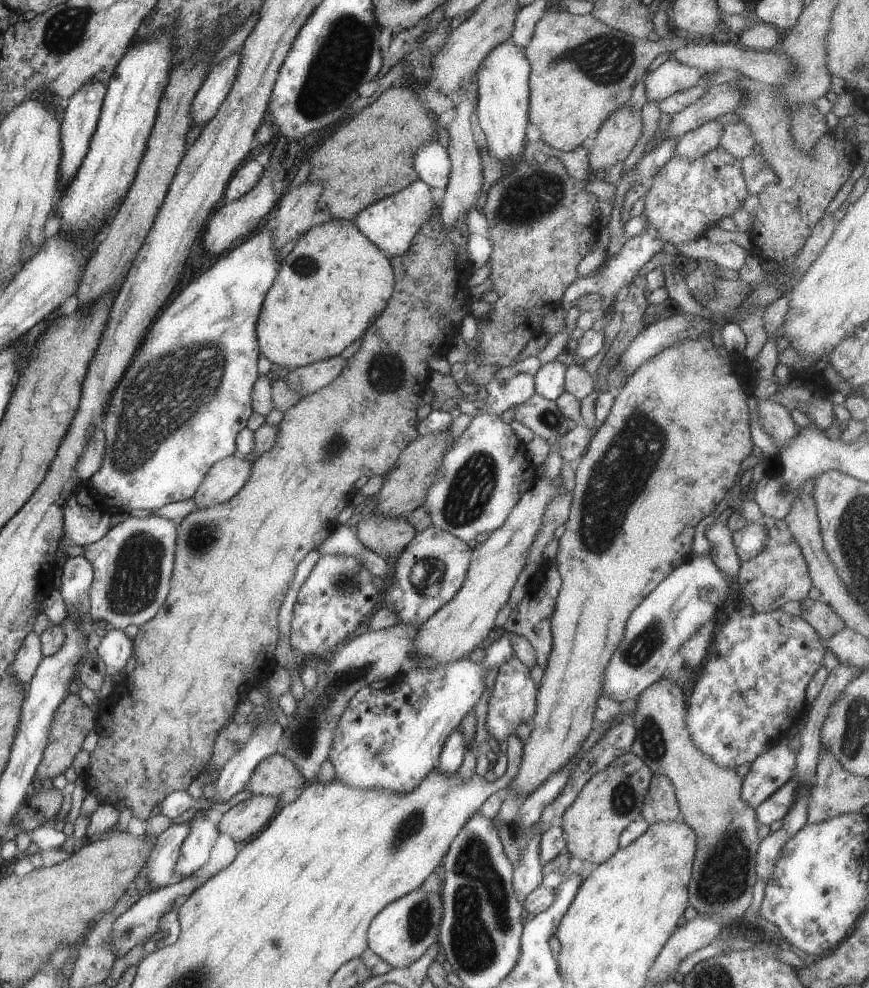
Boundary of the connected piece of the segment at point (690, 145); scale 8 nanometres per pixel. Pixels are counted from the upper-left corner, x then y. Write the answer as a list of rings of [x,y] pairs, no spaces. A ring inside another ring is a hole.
[[[710,121],[688,131],[679,138],[673,155],[693,159],[694,157],[703,155],[714,147],[718,147],[724,127],[718,121]]]

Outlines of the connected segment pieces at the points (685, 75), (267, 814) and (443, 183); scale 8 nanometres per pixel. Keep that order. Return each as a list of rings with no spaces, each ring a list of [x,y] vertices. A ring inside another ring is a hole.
[[[669,58],[656,70],[648,73],[645,81],[648,101],[660,102],[675,92],[698,85],[704,74],[702,69]]]
[[[254,795],[232,806],[226,813],[218,815],[219,832],[231,836],[239,845],[249,842],[272,820],[279,799],[274,795]]]
[[[438,140],[423,144],[415,152],[413,163],[420,181],[438,190],[447,187],[451,177],[451,158]]]

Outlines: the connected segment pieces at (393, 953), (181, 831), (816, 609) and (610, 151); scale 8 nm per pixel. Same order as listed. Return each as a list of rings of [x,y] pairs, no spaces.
[[[421,887],[392,901],[376,915],[368,929],[368,953],[376,953],[390,966],[408,966],[418,960],[439,938],[443,919],[440,890],[425,892]]]
[[[190,821],[182,824],[173,823],[157,837],[145,864],[148,879],[152,882],[152,886],[155,886],[152,890],[164,887],[173,881],[174,865],[180,856],[182,843],[188,836],[190,827]]]
[[[808,597],[801,601],[801,609],[801,617],[816,629],[824,641],[839,630],[846,628],[845,622],[838,616],[838,613],[822,600]]]
[[[628,103],[617,108],[600,125],[594,145],[589,152],[593,171],[610,171],[612,166],[625,160],[642,134],[641,112],[633,112]]]

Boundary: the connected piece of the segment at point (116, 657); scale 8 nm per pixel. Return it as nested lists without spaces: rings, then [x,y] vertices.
[[[105,629],[97,653],[111,671],[122,670],[132,656],[133,640],[122,629]]]

